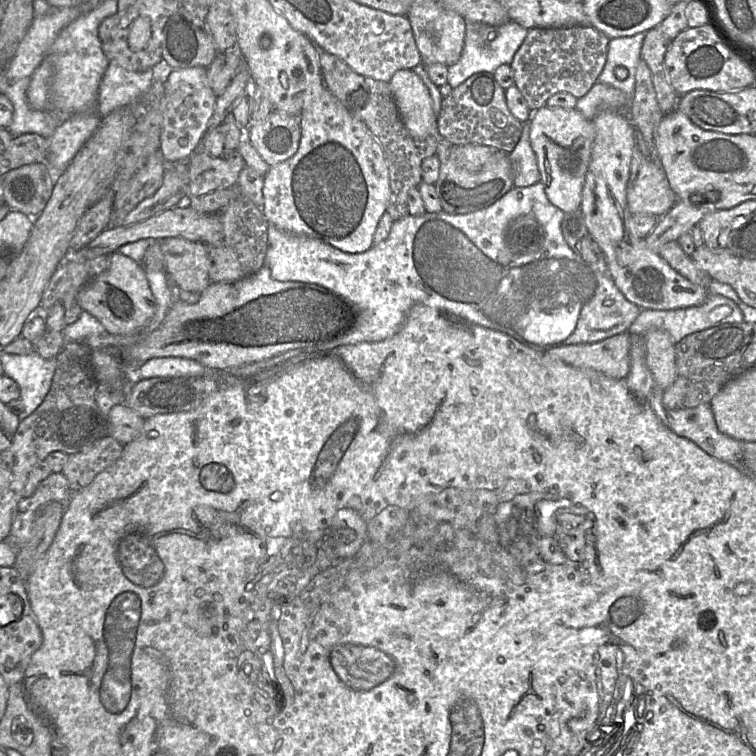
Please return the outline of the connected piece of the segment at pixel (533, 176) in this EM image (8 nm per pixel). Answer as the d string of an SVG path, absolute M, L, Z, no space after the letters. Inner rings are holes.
M531 110L528 121L523 124L519 142L509 154L515 187L527 187L541 181L537 157L531 147L529 136L530 123L535 112Z

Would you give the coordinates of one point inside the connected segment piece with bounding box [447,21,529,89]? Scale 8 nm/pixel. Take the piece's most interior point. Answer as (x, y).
(486, 47)

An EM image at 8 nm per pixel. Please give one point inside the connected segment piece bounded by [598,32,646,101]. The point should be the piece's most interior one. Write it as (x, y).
(625, 52)

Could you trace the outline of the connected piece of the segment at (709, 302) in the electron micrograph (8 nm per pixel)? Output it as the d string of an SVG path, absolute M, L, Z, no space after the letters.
M709 294L705 302L699 306L673 310L651 310L642 309L640 315L627 331L633 334L644 336L647 331L652 329L662 329L667 331L675 344L685 336L693 334L707 328L718 326L725 323L742 323L743 313L731 299L721 295Z

